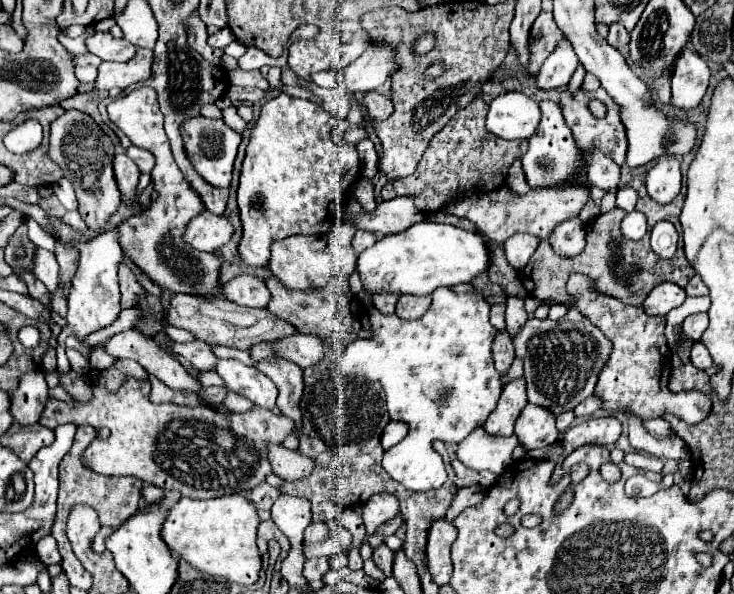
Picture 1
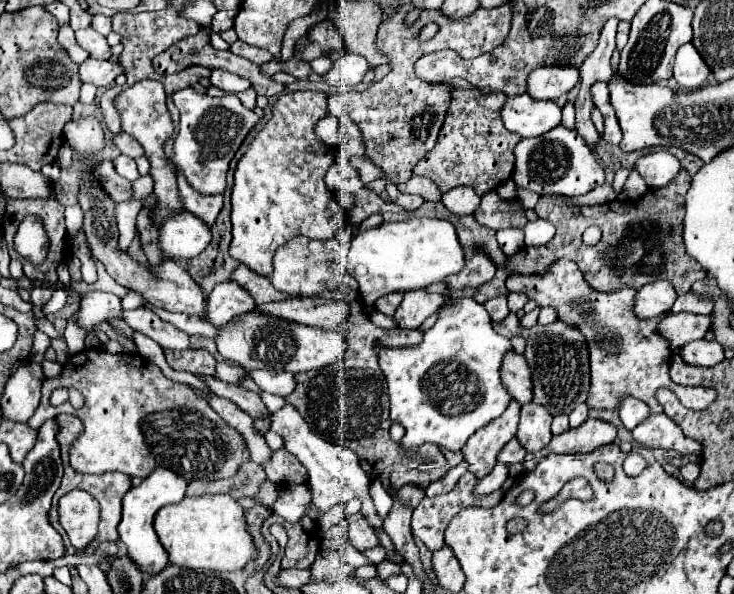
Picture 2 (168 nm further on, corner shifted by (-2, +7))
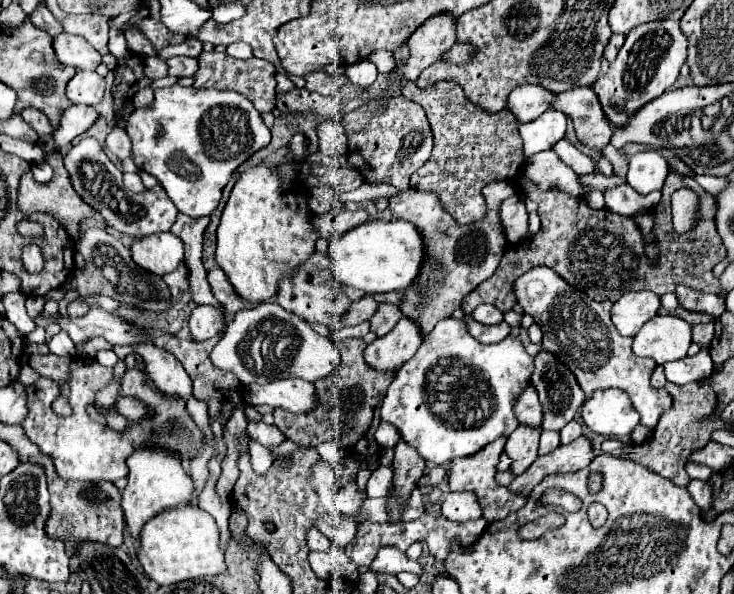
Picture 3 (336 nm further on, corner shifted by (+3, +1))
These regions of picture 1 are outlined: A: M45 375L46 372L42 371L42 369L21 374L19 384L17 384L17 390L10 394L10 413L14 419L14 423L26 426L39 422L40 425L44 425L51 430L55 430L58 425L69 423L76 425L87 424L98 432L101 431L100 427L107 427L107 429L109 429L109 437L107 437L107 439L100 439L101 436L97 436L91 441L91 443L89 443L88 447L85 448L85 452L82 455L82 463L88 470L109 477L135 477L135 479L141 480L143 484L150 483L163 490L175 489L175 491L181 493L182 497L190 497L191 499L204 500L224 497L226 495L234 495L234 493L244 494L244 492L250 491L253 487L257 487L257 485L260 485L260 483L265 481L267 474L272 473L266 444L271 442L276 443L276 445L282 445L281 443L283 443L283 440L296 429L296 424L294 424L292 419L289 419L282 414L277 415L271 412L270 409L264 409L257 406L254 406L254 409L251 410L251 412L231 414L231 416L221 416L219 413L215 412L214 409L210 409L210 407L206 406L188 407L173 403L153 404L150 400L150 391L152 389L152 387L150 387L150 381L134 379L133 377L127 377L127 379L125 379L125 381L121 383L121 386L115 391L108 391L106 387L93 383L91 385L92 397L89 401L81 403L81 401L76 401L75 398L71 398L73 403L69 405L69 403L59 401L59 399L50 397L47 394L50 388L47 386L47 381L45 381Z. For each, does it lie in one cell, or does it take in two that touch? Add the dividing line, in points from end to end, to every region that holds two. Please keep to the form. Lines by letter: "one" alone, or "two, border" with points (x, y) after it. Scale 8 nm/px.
A: two, border (49, 396), (38, 418), (39, 421)

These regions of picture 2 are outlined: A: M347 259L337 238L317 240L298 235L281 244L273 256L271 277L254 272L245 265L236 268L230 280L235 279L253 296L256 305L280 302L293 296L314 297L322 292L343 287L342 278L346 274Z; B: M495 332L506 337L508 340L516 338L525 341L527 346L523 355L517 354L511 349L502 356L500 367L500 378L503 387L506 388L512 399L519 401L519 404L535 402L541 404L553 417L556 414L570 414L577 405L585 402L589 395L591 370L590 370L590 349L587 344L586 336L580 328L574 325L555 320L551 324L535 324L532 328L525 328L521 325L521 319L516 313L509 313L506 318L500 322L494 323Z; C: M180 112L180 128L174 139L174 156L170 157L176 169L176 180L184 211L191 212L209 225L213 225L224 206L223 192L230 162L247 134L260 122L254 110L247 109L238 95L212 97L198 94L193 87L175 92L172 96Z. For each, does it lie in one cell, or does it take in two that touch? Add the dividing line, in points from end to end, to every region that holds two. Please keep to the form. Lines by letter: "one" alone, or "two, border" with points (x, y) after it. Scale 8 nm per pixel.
A: two, border (270, 277), (270, 282), (275, 288), (286, 291), (292, 296)
B: two, border (523, 355), (531, 374), (532, 401)
C: two, border (176, 172), (179, 171), (196, 189), (203, 193), (222, 193)

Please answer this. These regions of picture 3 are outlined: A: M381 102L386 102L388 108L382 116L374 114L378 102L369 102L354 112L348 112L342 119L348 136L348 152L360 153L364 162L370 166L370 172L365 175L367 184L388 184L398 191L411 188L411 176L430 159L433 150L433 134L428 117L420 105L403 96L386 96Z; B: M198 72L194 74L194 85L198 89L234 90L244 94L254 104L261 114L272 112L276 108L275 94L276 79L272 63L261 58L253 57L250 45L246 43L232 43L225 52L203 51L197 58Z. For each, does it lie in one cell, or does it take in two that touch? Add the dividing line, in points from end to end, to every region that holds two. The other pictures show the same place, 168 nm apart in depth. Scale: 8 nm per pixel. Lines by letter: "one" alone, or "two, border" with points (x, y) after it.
A: one
B: two, border (225, 52), (237, 58), (252, 57)

